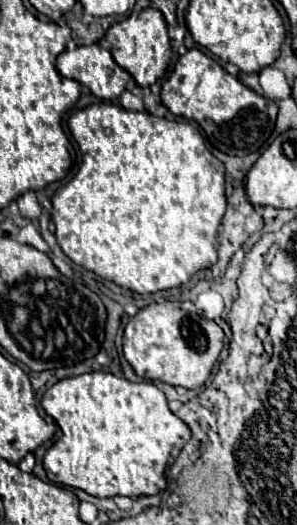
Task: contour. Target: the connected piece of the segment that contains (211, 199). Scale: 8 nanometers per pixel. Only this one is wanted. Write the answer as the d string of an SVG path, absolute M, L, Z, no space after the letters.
M101 102L101 104L91 104L83 110L77 110L69 122L67 122L71 136L75 138L75 142L81 148L83 154L83 164L79 168L79 172L75 174L75 178L71 182L67 182L65 186L61 186L53 198L53 210L51 210L51 220L55 222L55 236L57 242L61 246L61 250L79 266L83 266L85 270L95 272L97 276L115 282L121 288L129 288L137 294L153 294L159 290L169 290L169 288L177 288L185 282L189 282L189 278L203 270L209 268L211 264L217 262L217 250L215 250L215 236L217 236L217 228L221 224L221 218L225 214L225 166L207 150L203 136L199 134L199 130L189 124L189 122L177 122L177 120L167 120L167 118L157 118L151 116L149 112L129 112L125 108L121 108L119 104L109 104L109 102Z

